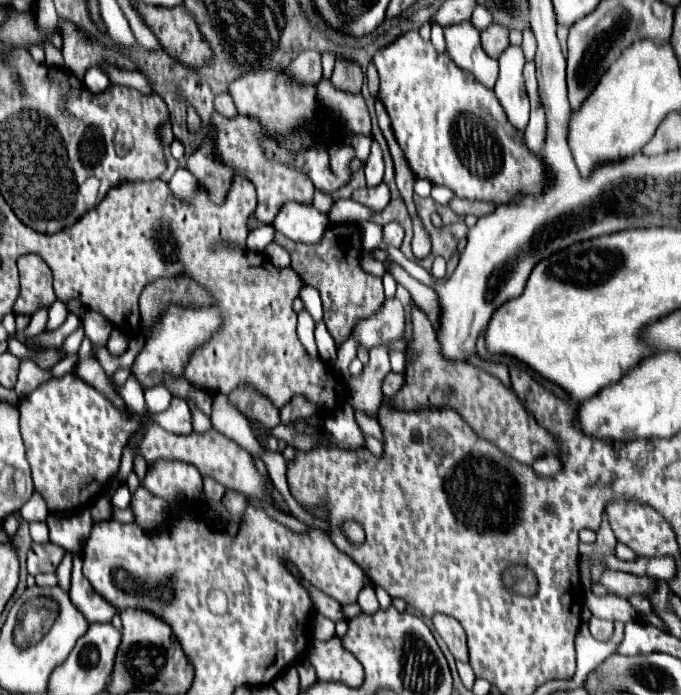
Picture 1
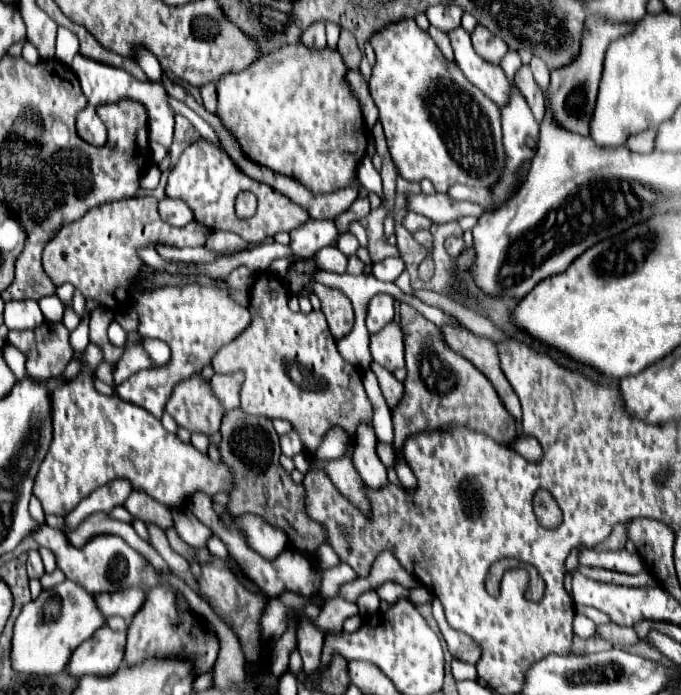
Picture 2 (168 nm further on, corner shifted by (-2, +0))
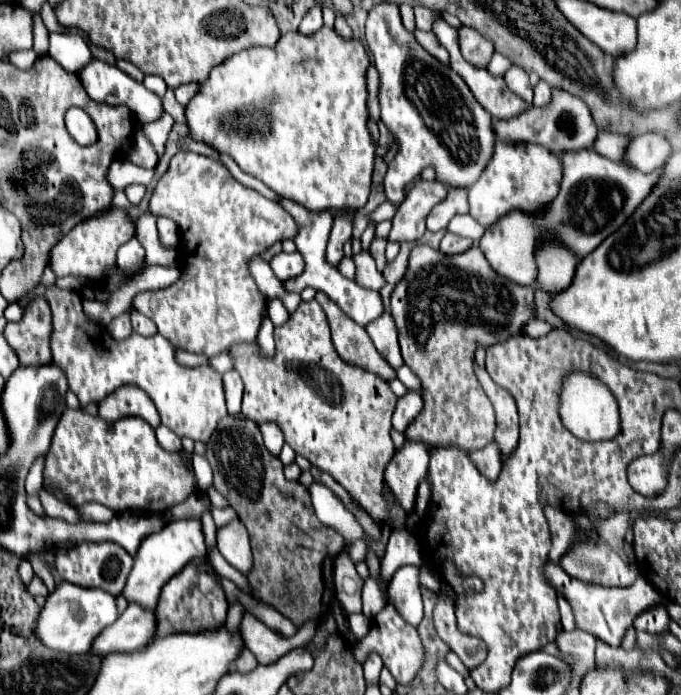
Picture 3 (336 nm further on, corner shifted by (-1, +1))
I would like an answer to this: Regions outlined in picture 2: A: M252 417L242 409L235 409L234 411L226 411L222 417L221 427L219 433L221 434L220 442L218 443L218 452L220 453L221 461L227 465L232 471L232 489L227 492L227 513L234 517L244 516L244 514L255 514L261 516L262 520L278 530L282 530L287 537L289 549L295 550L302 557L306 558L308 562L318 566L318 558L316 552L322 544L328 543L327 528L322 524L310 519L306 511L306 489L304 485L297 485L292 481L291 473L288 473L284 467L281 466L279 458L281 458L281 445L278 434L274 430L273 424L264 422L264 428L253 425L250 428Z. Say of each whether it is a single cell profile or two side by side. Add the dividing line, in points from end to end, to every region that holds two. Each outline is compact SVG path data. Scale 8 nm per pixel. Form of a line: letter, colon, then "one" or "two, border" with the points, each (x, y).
A: one

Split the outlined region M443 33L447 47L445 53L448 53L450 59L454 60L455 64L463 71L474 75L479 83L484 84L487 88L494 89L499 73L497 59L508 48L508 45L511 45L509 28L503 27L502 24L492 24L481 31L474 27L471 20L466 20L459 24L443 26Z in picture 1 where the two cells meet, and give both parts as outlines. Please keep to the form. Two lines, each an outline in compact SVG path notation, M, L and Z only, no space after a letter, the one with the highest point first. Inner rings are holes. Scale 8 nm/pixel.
M471 20L443 26L446 51L451 60L465 72L470 72L479 83L494 89L499 73L497 59L486 54L481 45L481 30Z
M492 24L481 31L481 45L488 56L498 59L502 52L511 45L509 40L509 28L502 24Z

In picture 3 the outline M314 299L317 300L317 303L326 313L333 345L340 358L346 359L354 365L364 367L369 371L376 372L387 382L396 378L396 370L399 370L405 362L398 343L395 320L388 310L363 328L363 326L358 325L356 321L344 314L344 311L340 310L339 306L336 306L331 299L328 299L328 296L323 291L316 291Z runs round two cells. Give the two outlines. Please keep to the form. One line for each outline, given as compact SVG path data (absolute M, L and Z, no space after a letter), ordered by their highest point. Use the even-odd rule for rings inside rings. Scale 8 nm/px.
M316 291L314 299L326 313L333 345L340 358L376 372L387 382L396 378L396 370L388 366L387 361L375 350L375 345L363 326L344 314L323 291Z
M388 310L364 327L375 350L387 361L393 370L399 370L405 364L403 361L400 345L398 343L398 331L395 320Z

